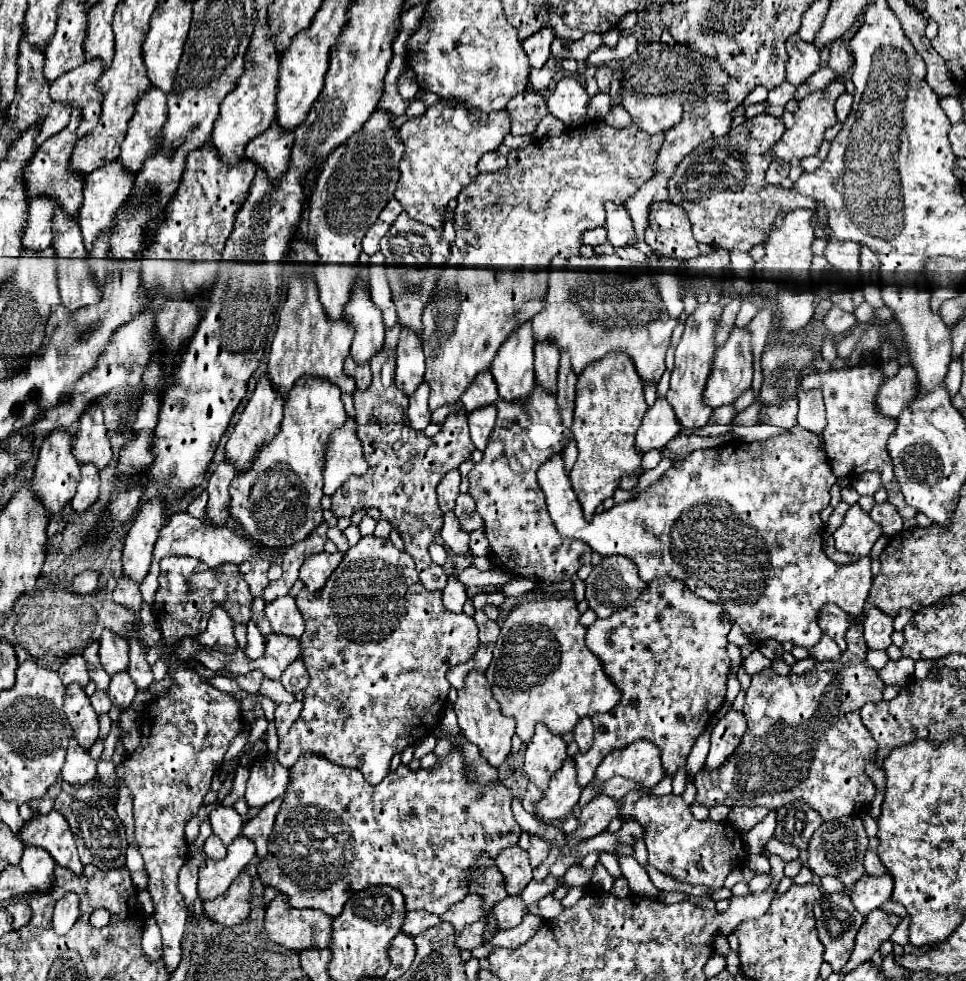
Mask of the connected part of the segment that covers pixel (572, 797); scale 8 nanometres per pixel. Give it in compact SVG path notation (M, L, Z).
M566 759L562 769L558 769L558 773L554 773L554 777L550 779L544 797L536 803L534 807L536 819L540 819L544 825L564 819L568 813L572 813L574 805L580 799L580 793L582 789L578 789L576 785L574 763Z

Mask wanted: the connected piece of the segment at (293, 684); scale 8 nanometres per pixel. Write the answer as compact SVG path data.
M296 659L282 675L280 683L284 685L284 689L288 693L298 693L298 691L304 691L306 685L308 685L308 673L306 673L306 667L302 665L302 659Z

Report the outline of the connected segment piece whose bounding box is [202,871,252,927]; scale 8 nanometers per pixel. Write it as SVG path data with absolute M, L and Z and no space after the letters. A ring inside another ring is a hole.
M242 871L234 879L234 883L226 889L226 893L216 897L214 901L204 901L204 905L202 905L204 915L224 927L242 923L250 913L250 903L248 903L250 885L252 885L250 877Z

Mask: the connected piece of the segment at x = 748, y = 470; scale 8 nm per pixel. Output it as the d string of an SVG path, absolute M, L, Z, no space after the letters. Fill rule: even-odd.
M800 425L790 427L776 439L754 443L730 441L716 449L694 451L670 467L636 499L614 505L610 511L594 515L590 521L582 517L576 493L564 473L562 455L552 457L542 465L538 481L560 535L584 541L602 557L622 555L632 559L640 579L646 583L662 575L680 579L698 597L724 605L732 623L738 625L750 641L790 641L798 647L810 649L820 641L816 613L822 605L834 603L848 615L858 617L870 593L869 556L840 567L824 555L824 523L820 519L820 511L830 503L830 487L836 483L836 477L827 461L822 435Z

